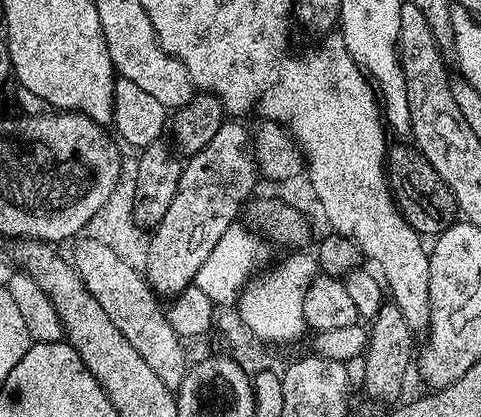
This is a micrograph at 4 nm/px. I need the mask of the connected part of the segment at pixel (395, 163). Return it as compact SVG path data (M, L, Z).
M393 144L388 150L388 185L402 215L421 235L439 235L458 220L454 191L446 187L442 175L430 167L430 163L415 148Z

